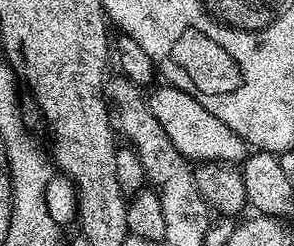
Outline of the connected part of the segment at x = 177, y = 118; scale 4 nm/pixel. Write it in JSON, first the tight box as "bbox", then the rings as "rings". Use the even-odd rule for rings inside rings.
{"bbox":[147,84,247,164],"rings":[[[168,84],[159,86],[152,91],[153,95],[151,93],[148,95],[147,101],[155,120],[159,120],[163,132],[167,132],[171,144],[179,148],[181,155],[188,158],[193,164],[203,162],[244,163],[247,157],[245,142],[231,128],[227,128],[227,124],[223,124],[219,116],[211,116],[211,112],[207,112],[207,108],[203,108],[203,104],[199,104],[199,100],[195,100],[193,95]]]}

